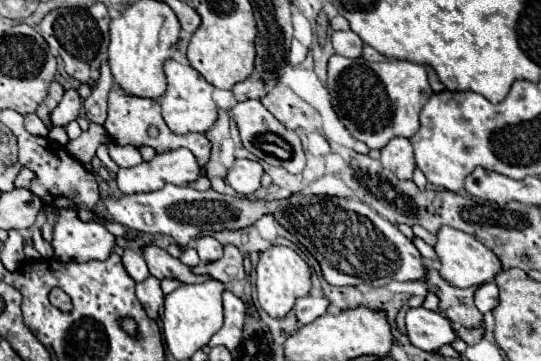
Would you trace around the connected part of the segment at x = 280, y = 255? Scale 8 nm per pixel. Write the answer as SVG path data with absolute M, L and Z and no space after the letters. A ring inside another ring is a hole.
M271 246L265 252L261 252L257 264L257 298L261 308L269 316L283 318L293 308L295 300L299 296L307 296L309 290L311 290L311 270L295 250L287 246Z

